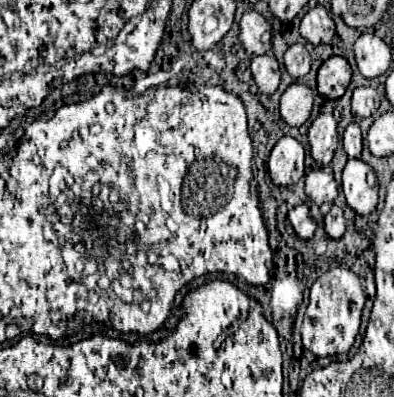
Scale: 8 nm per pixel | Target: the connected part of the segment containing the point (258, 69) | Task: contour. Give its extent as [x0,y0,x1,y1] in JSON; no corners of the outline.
[250,53,280,95]

